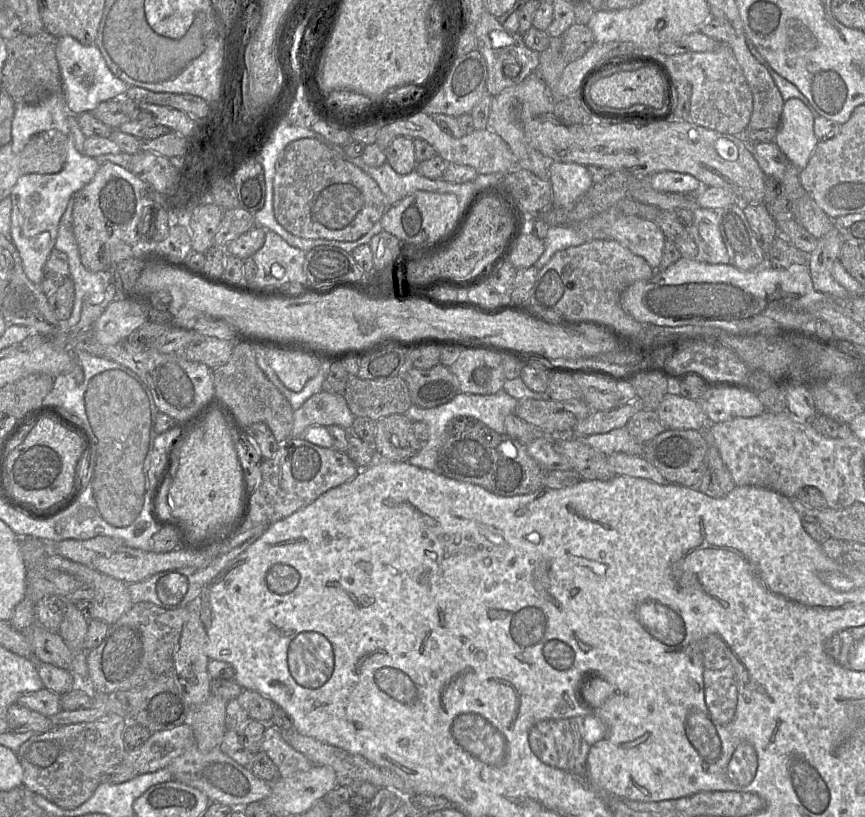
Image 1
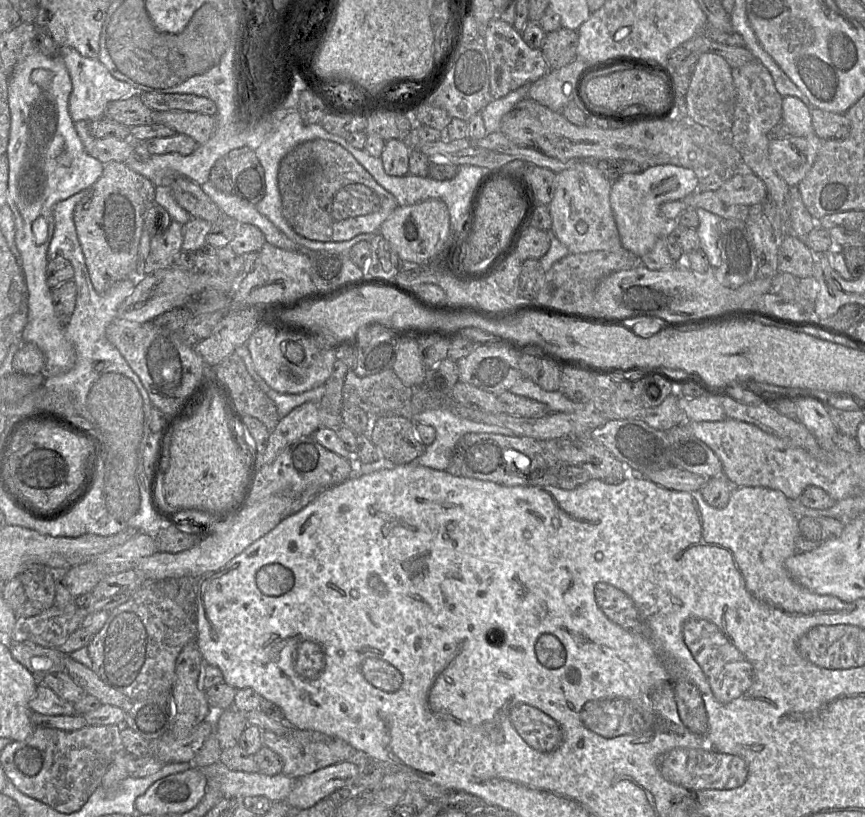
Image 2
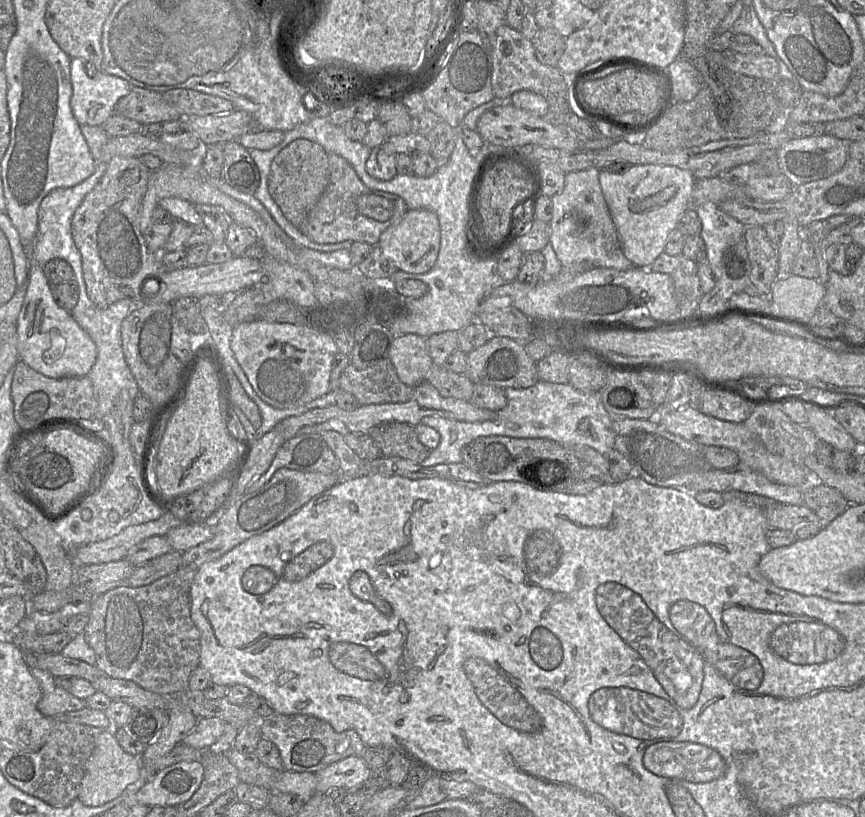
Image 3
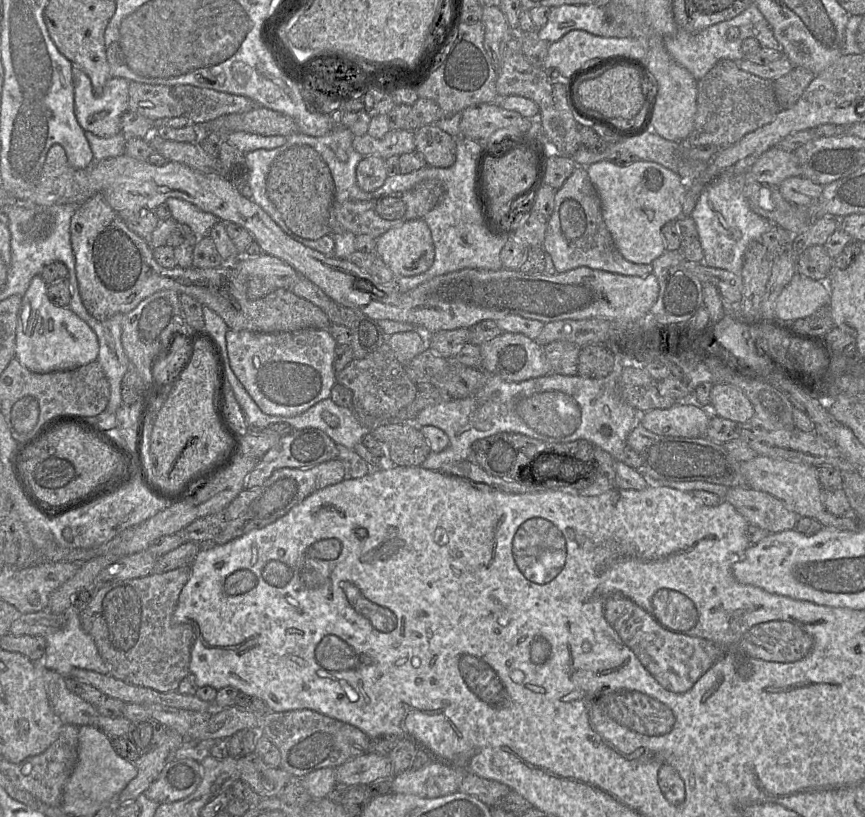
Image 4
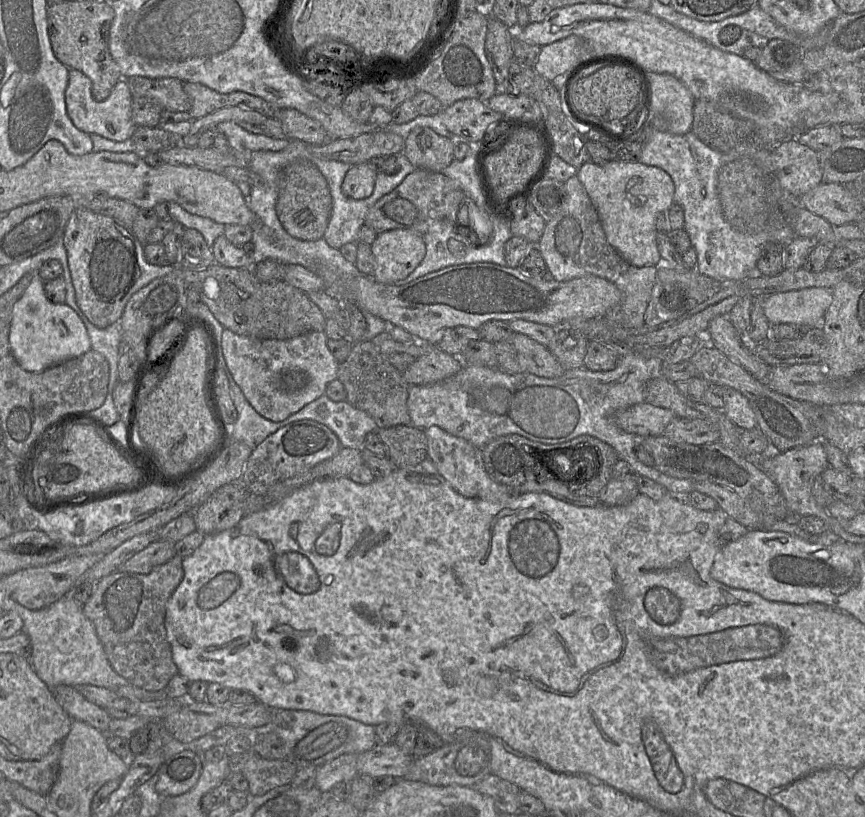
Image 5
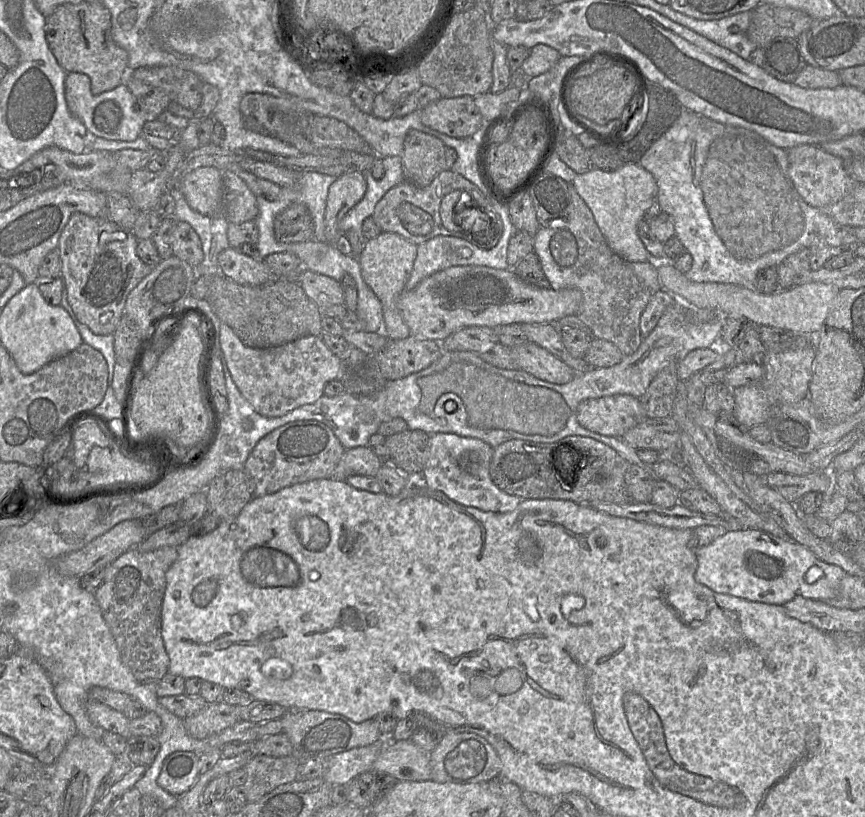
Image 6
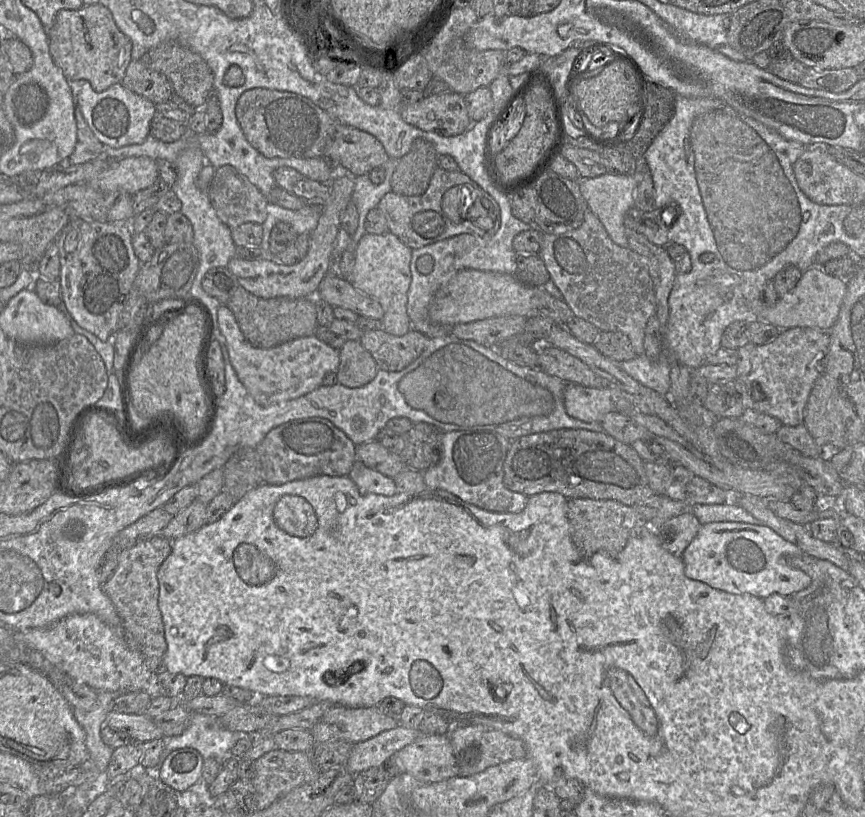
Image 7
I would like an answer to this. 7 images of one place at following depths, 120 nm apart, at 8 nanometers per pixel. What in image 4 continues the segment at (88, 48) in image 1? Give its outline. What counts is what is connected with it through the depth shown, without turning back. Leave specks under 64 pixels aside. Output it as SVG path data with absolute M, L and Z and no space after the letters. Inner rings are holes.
M72 65L72 81L74 113L81 128L99 137L111 137L120 133L121 117L128 111L129 81L121 77L111 77L101 94L96 95L87 74L74 65Z

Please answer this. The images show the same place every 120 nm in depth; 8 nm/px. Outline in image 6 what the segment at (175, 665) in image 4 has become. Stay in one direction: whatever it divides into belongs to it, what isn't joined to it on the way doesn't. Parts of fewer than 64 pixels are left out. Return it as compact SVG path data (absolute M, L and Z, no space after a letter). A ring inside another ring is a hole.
M174 546L147 552L131 548L106 567L104 580L94 593L123 663L144 684L157 685L169 670L170 660L162 636L162 604L166 573L177 557Z

